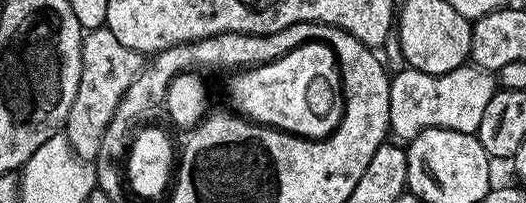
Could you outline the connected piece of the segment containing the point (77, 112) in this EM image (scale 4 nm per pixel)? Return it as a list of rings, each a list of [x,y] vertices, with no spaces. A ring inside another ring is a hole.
[[[104,27],[84,32],[81,47],[81,83],[65,126],[67,142],[83,161],[94,162],[97,151],[101,149],[101,139],[105,137],[105,127],[109,127],[125,91],[129,91],[129,87],[144,68],[144,54],[122,45],[117,35],[113,35],[113,31]]]

